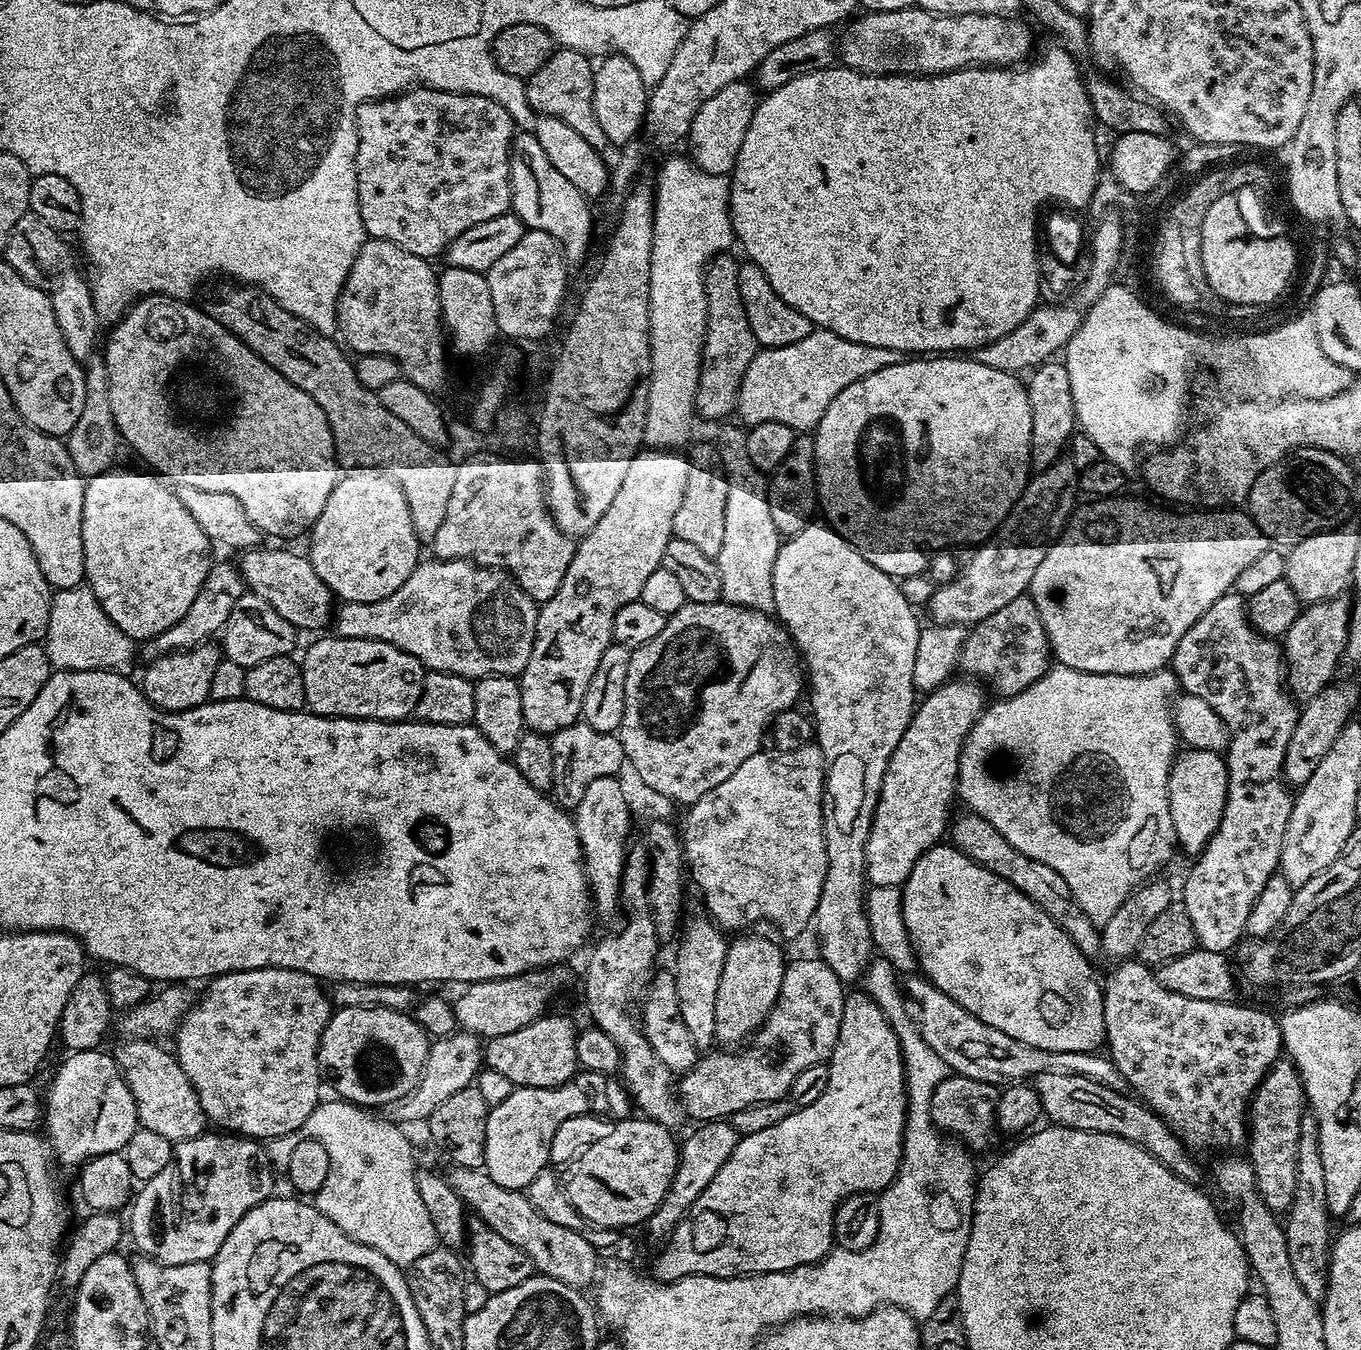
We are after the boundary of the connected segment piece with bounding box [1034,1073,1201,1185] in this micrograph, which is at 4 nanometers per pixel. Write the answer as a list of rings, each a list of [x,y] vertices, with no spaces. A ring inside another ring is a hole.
[[[1040,1073],[1034,1077],[1034,1087],[1044,1107],[1043,1115],[1049,1116],[1053,1125],[1064,1130],[1109,1132],[1118,1138],[1126,1138],[1149,1152],[1158,1162],[1162,1162],[1162,1166],[1169,1168],[1186,1183],[1201,1183],[1200,1168],[1190,1156],[1192,1154],[1188,1146],[1160,1116],[1150,1111],[1139,1099],[1124,1092],[1115,1092],[1098,1081],[1078,1074]]]

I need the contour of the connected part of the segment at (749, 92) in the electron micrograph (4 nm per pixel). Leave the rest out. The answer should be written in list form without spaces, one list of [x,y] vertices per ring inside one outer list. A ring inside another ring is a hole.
[[[742,79],[730,82],[730,86],[722,86],[722,90],[714,94],[714,98],[702,102],[698,114],[694,114],[690,122],[690,130],[686,137],[686,145],[688,144],[686,152],[693,165],[706,174],[728,176],[732,167],[736,165],[738,150],[742,150],[742,138],[746,138],[750,118],[754,118],[758,103],[757,89],[748,83],[747,79]]]

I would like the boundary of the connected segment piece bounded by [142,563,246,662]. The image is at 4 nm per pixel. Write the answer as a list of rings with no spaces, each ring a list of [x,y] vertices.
[[[213,563],[206,574],[206,582],[202,582],[202,590],[198,590],[194,602],[190,602],[190,610],[186,610],[186,614],[182,614],[180,621],[162,634],[152,637],[151,640],[143,641],[142,656],[144,652],[145,661],[151,662],[171,652],[186,652],[200,644],[209,643],[215,632],[216,635],[223,633],[226,618],[230,618],[230,610],[234,610],[238,598],[242,598],[245,591],[244,579],[240,576],[239,567],[235,563]]]

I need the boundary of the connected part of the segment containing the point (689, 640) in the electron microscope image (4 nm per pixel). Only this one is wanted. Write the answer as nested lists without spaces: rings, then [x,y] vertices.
[[[717,602],[715,604],[687,603],[673,616],[668,617],[666,626],[662,626],[662,634],[640,648],[635,649],[630,658],[630,670],[626,670],[626,702],[620,723],[619,738],[624,747],[625,757],[630,761],[630,768],[636,771],[636,776],[652,792],[665,796],[668,800],[677,800],[683,806],[690,806],[702,798],[702,794],[710,794],[714,786],[722,786],[746,758],[761,751],[764,742],[764,732],[770,721],[782,710],[793,707],[800,696],[800,687],[806,684],[806,676],[802,671],[800,653],[792,642],[792,637],[780,623],[779,619],[762,613],[758,609],[744,608],[740,604]]]

